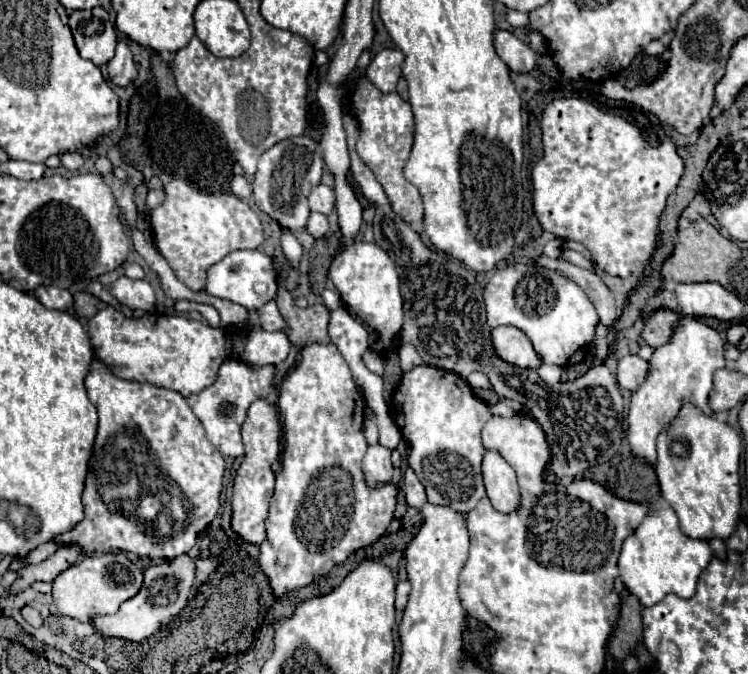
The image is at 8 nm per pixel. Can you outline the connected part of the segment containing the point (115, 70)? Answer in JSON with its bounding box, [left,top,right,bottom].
[107,40,137,88]

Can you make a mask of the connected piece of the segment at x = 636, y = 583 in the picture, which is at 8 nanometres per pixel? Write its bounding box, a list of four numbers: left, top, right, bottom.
[619,508,713,606]

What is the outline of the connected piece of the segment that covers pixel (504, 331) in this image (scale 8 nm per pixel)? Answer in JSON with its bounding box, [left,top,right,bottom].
[491,326,541,368]

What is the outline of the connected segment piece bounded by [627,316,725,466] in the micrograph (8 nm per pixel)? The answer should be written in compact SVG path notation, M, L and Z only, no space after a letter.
M681 316L679 324L675 326L671 342L659 346L653 358L649 360L649 378L639 386L629 404L627 440L637 458L643 458L645 462L655 466L657 436L665 428L669 428L669 424L677 418L677 412L683 404L689 402L707 416L713 414L713 410L707 404L707 396L711 392L715 370L725 368L723 354L725 354L725 342L717 330L709 328L697 318Z

